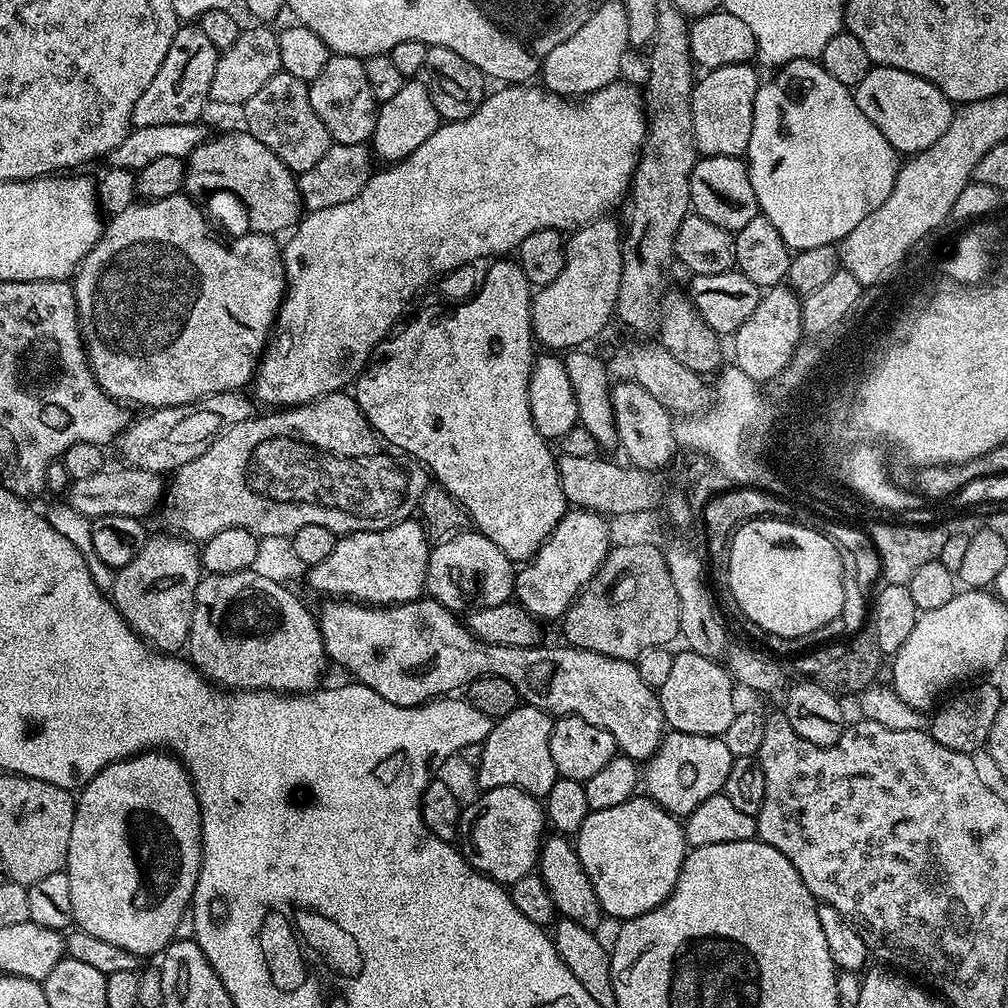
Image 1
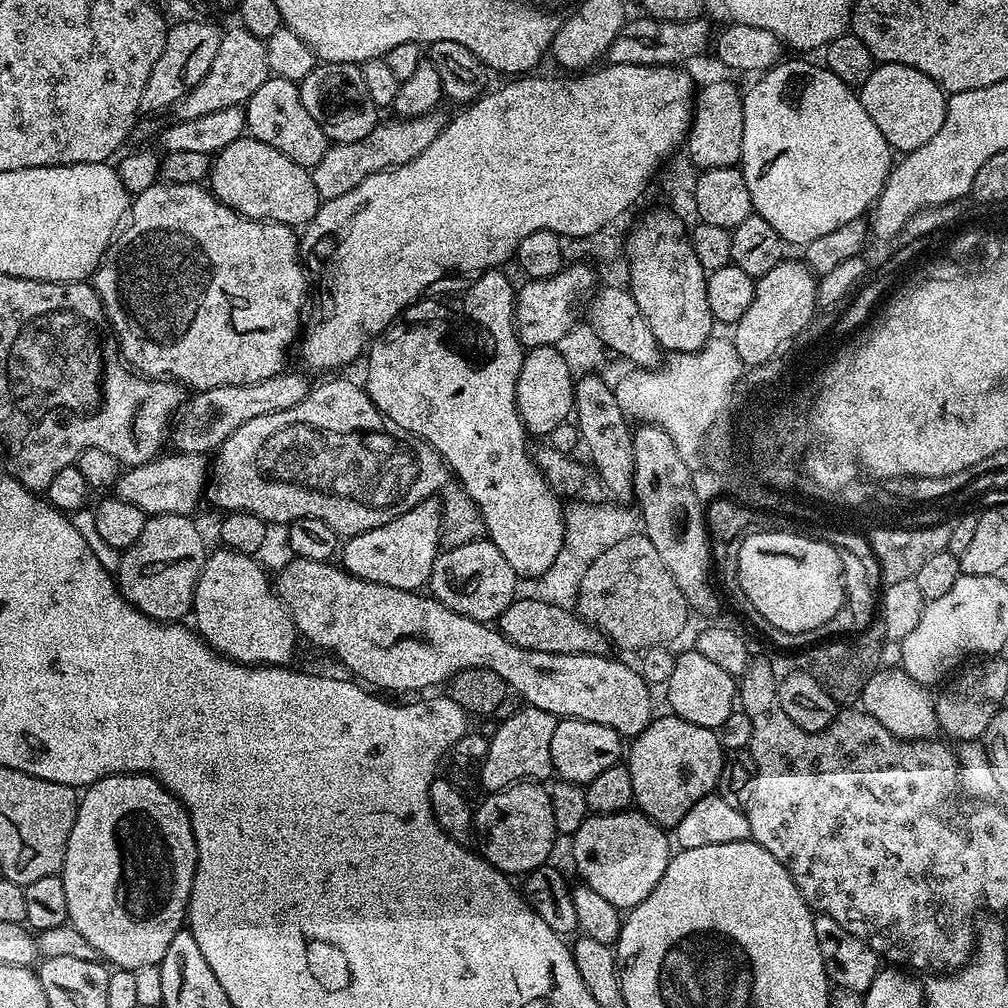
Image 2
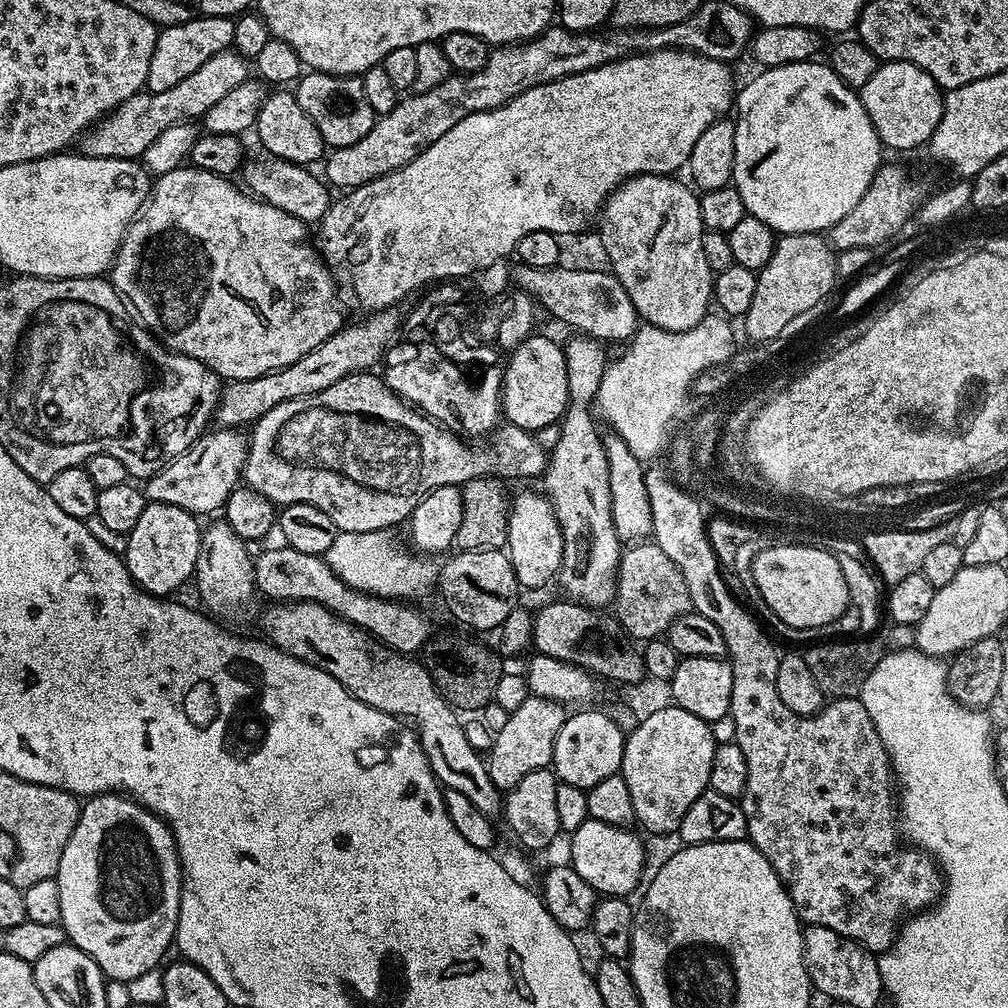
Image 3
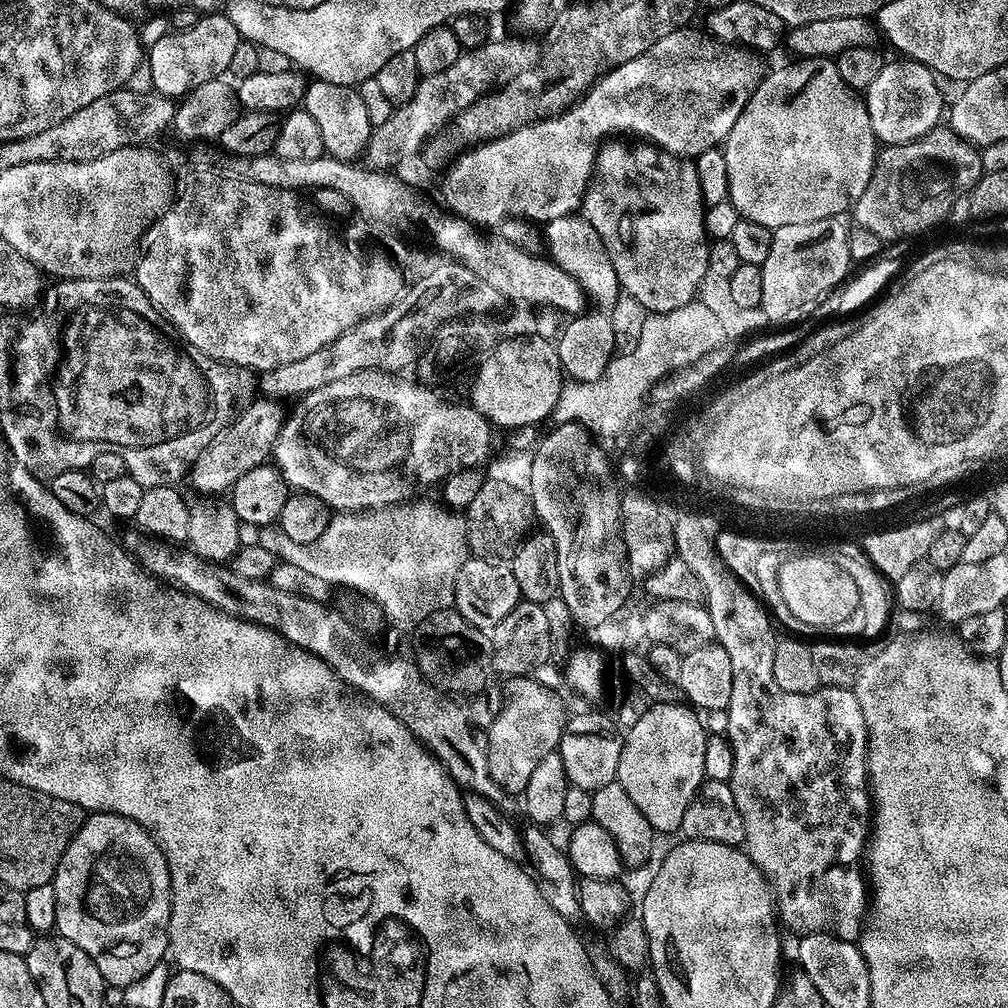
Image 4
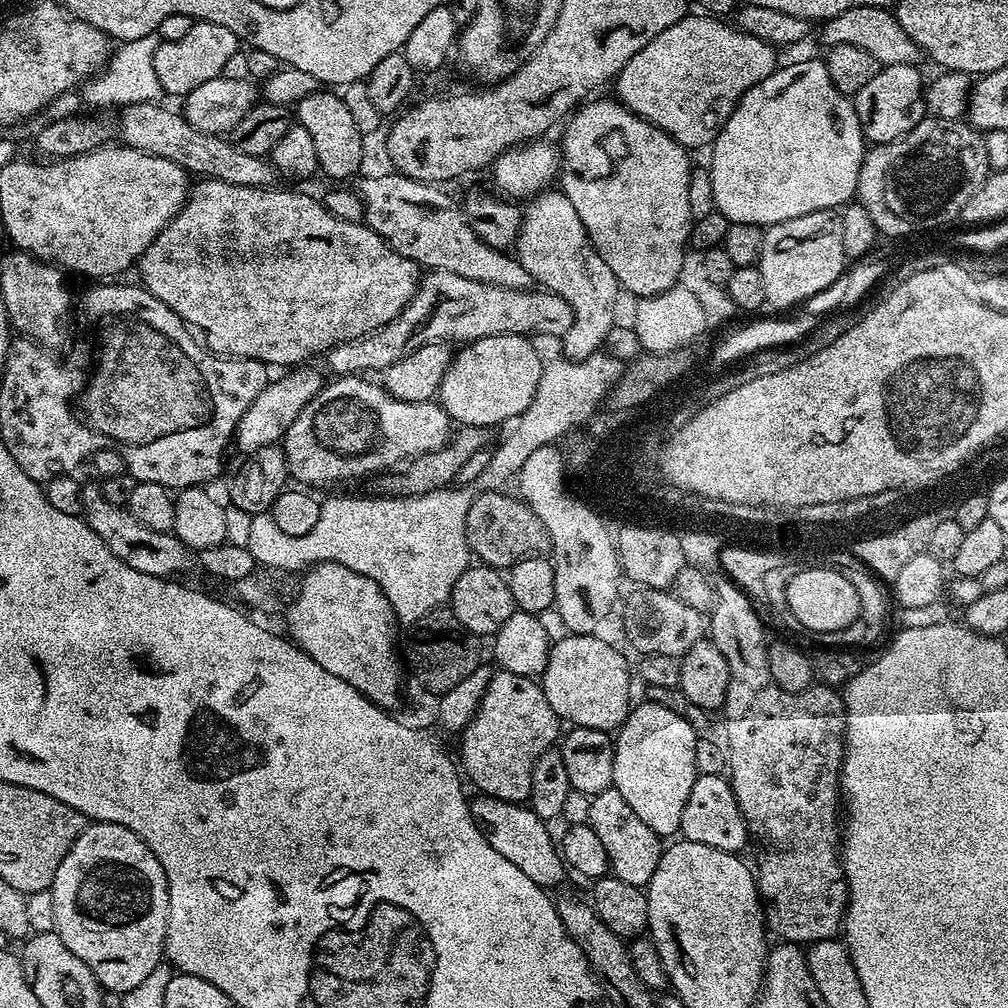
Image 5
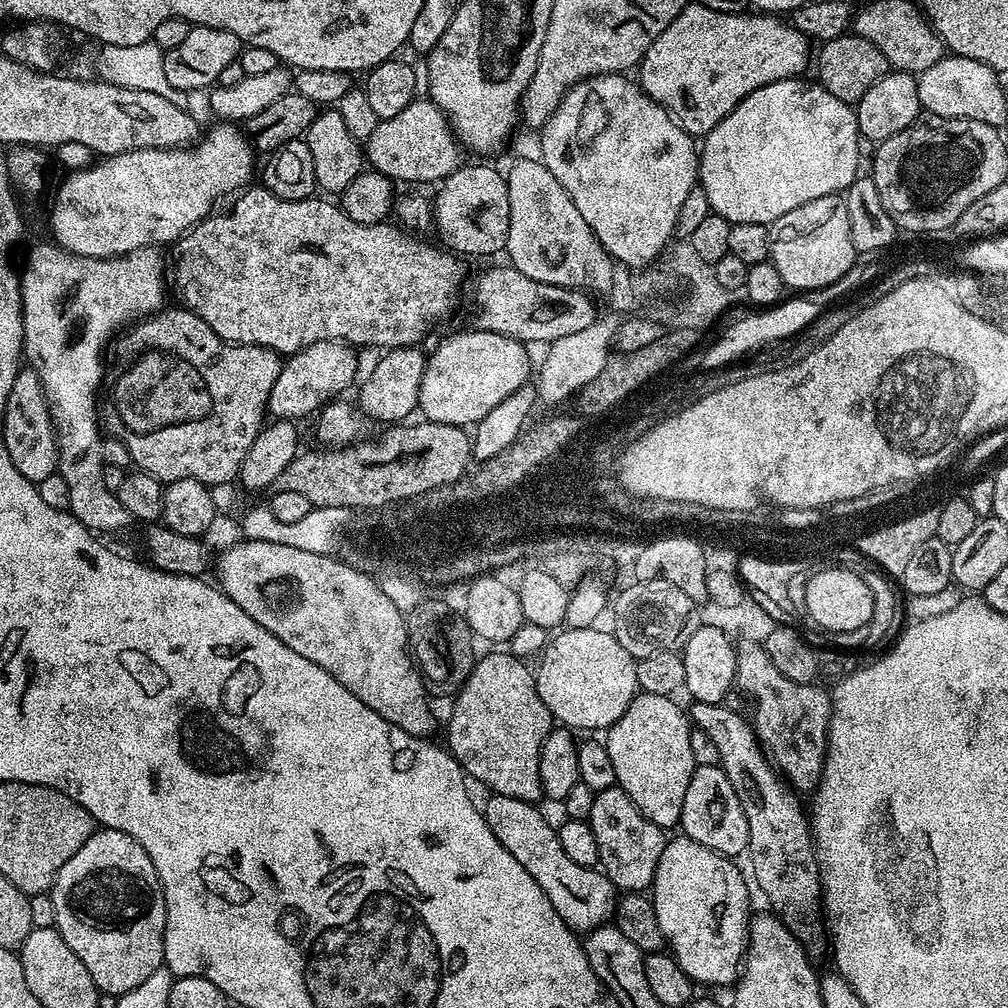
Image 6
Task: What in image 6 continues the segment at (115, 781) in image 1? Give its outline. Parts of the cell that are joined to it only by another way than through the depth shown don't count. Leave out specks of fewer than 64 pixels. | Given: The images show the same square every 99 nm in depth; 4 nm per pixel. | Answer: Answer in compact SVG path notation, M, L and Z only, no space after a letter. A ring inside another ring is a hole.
M101 827L84 843L82 850L62 866L50 895L56 911L56 928L66 946L82 958L82 966L90 970L90 978L94 978L100 992L116 997L126 994L126 990L134 990L134 986L150 978L150 974L164 964L166 902L154 862L150 862L146 850L142 850L134 838L113 828Z

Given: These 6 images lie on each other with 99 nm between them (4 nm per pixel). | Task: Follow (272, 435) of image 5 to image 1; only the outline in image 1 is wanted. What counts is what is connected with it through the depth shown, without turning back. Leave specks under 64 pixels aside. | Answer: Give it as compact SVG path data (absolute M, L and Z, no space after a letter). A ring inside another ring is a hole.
M119 466L111 472L105 470L98 474L90 474L90 478L73 480L66 491L66 502L78 514L87 516L89 520L97 520L106 514L126 514L126 518L135 516L147 517L147 512L152 512L161 507L164 499L166 480L159 472L142 470L131 466Z

